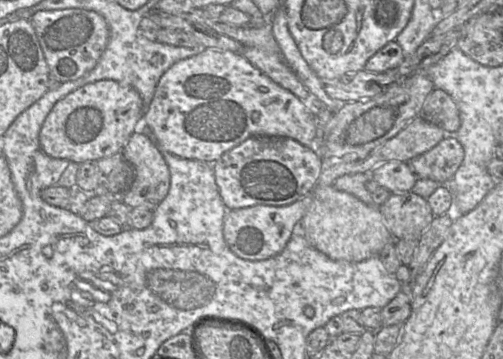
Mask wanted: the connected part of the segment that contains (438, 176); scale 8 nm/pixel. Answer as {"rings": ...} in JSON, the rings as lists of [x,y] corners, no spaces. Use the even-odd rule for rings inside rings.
{"rings":[[[444,138],[431,150],[411,159],[409,164],[417,178],[443,184],[454,176],[463,158],[461,143],[456,138]]]}

